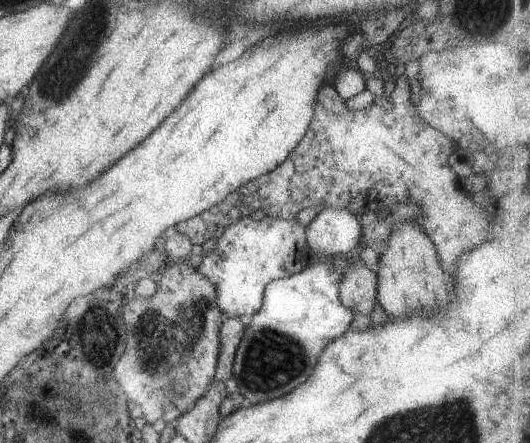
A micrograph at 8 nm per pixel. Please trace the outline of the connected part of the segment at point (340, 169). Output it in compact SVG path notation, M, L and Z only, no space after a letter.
M398 71L393 82L394 89L389 96L375 96L372 103L359 109L347 109L345 100L335 91L333 85L325 83L319 86L311 121L289 155L277 167L239 186L218 204L174 225L176 231L186 235L192 245L202 245L209 238L217 239L226 227L239 218L249 217L257 210L280 220L293 220L301 209L317 205L320 209L341 208L357 217L367 211L374 211L378 216L382 216L389 215L389 212L384 211L389 205L398 203L399 206L411 199L411 203L421 210L422 217L421 220L416 218L413 221L417 221L418 228L433 242L441 265L447 267L443 271L453 271L457 257L483 241L481 231L485 231L489 223L495 223L494 215L485 204L475 207L469 199L471 196L460 190L458 177L448 166L447 153L451 151L451 140L421 119L416 105L411 103L411 91L405 75Z

